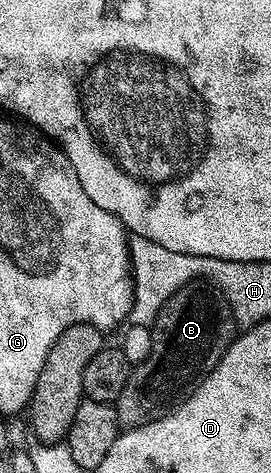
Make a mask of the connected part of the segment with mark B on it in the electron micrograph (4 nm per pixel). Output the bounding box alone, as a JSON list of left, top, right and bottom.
[114,279,238,429]

